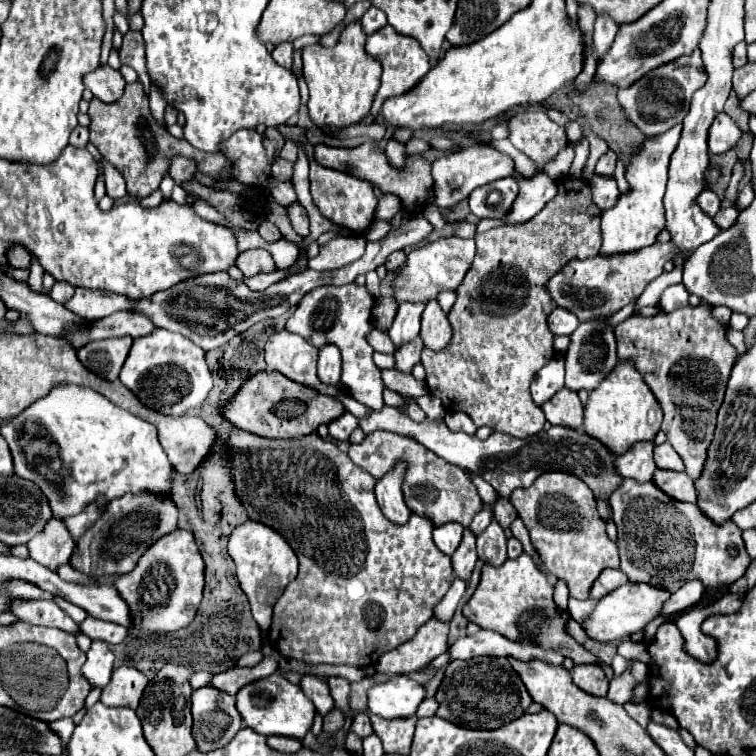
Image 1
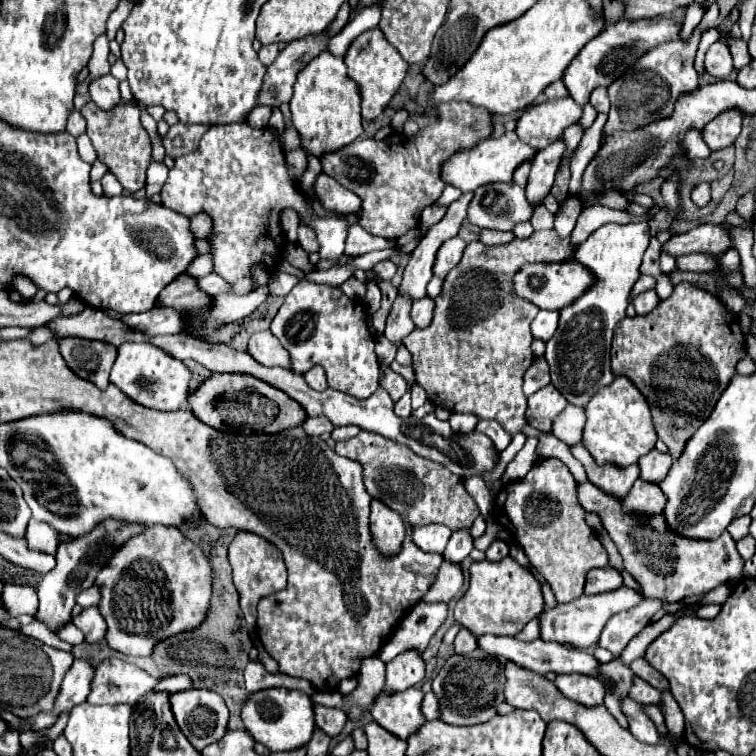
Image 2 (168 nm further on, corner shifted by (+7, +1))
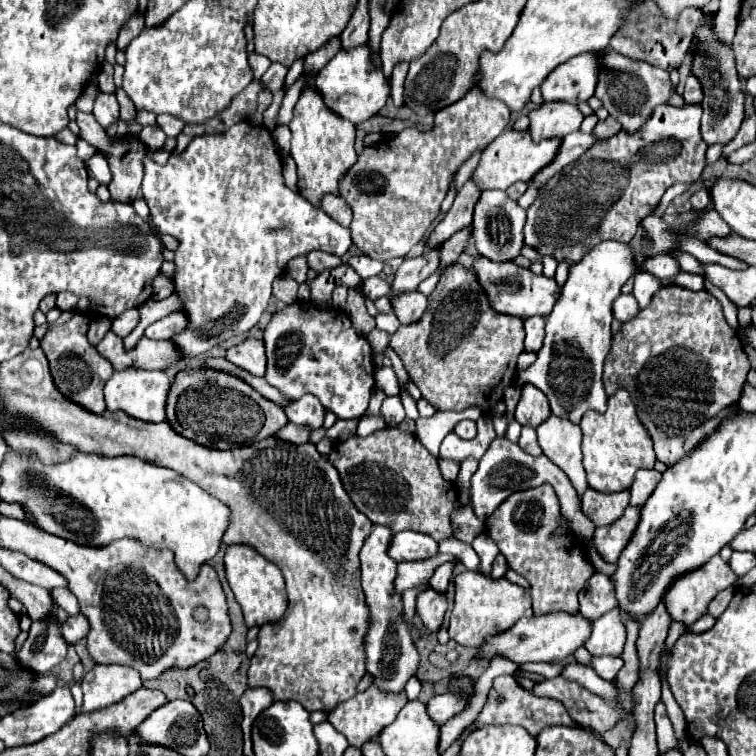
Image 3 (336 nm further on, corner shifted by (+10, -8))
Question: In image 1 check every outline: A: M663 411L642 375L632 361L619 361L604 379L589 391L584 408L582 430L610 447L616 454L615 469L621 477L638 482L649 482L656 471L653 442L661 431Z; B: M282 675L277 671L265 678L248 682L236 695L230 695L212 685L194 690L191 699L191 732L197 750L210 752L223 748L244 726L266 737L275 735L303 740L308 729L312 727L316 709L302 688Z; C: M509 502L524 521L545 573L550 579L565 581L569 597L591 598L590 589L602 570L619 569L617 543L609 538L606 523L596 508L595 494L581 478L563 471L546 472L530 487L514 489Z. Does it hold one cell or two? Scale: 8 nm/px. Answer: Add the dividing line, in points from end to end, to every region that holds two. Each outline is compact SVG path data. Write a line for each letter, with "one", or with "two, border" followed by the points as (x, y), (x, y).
A: two, border (652, 441), (637, 441), (617, 457)
B: two, border (235, 695), (235, 708), (244, 725)
C: one

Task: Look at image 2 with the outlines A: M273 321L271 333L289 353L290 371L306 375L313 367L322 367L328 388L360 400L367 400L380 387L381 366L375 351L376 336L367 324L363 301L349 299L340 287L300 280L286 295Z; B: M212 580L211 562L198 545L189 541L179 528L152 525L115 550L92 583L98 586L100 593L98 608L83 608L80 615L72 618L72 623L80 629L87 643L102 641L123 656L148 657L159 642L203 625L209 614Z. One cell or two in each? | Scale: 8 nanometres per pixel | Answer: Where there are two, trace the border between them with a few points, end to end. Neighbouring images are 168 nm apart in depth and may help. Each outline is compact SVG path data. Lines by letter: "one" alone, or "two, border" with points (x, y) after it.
A: one
B: two, border (98, 608), (98, 612), (106, 624), (104, 641)

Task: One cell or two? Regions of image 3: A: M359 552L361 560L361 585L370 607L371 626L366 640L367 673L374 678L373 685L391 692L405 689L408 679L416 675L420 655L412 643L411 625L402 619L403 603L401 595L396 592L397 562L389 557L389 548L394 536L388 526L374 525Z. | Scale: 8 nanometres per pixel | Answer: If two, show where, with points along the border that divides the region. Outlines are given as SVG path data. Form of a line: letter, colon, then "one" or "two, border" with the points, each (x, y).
A: one

